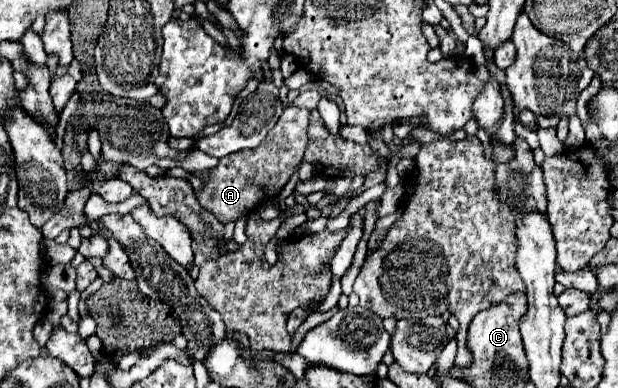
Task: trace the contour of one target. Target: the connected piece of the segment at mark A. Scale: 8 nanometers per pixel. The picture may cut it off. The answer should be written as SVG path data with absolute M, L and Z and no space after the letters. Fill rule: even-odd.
M287 106L281 120L275 124L273 130L269 130L259 148L241 150L221 158L217 168L211 168L209 176L203 178L201 190L195 190L201 208L211 212L221 224L227 224L263 206L257 202L275 198L303 160L307 148L307 118L309 110Z

